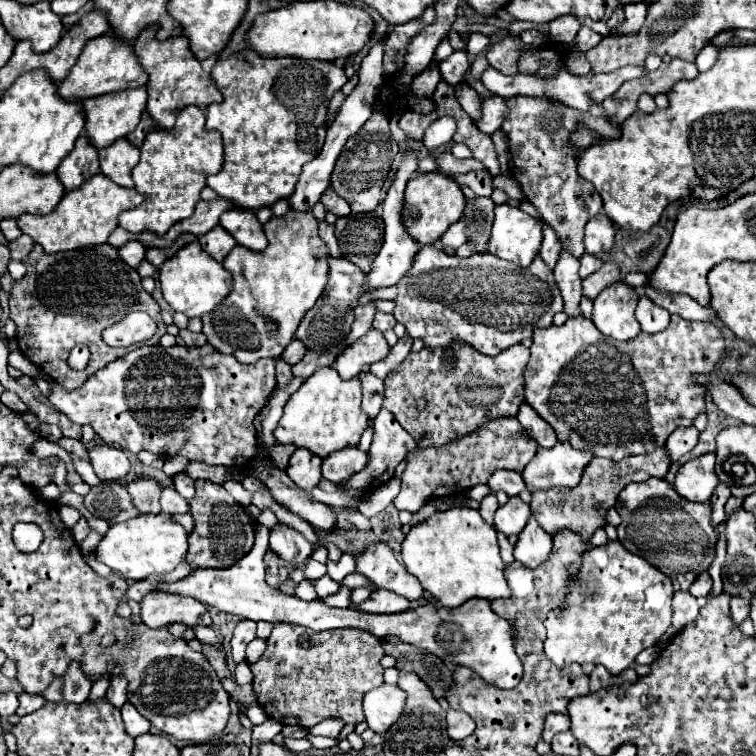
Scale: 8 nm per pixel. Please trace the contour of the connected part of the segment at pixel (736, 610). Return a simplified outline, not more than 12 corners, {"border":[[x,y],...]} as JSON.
{"border":[[732,596],[730,610],[736,624],[750,614],[750,602]]}

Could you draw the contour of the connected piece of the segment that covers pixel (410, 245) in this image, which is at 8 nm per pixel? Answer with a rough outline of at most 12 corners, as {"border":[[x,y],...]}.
{"border":[[406,148],[384,198],[386,240],[364,292],[394,286],[420,244],[400,226],[404,188],[416,172]]}

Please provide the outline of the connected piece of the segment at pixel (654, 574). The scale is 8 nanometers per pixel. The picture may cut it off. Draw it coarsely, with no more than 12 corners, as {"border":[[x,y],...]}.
{"border":[[588,548],[544,652],[620,674],[672,624],[672,580]]}

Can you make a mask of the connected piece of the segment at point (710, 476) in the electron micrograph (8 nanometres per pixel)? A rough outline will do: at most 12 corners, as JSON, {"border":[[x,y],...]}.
{"border":[[714,454],[680,466],[672,484],[690,502],[708,502],[718,484]]}

